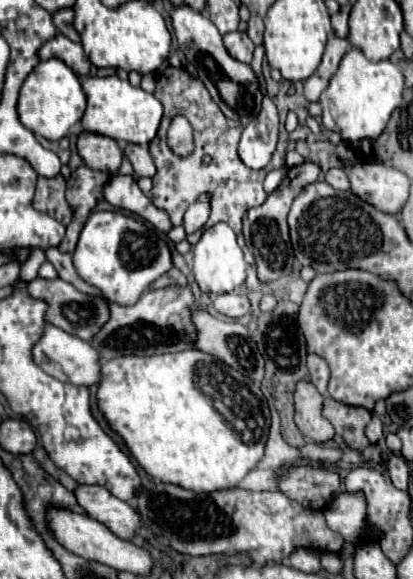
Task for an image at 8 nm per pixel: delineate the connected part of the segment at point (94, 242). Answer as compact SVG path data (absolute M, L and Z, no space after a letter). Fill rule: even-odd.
M94 211L80 233L74 251L74 267L86 283L98 287L110 301L118 305L134 305L142 291L172 267L172 259L166 241L156 231L148 229L142 221L126 217L121 211Z

